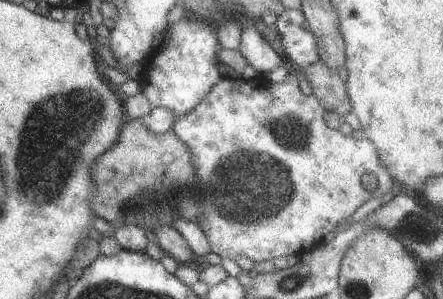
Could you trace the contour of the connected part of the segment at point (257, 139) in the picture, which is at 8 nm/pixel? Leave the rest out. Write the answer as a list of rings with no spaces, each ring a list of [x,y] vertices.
[[[290,74],[285,82],[274,83],[262,76],[254,79],[239,79],[232,77],[221,77],[218,83],[211,88],[211,91],[203,96],[200,104],[192,110],[178,117],[171,128],[176,136],[189,146],[191,159],[195,166],[196,174],[201,180],[201,214],[196,218],[198,226],[204,231],[212,252],[221,258],[235,259],[237,256],[248,256],[250,260],[260,262],[272,260],[278,256],[290,256],[295,254],[301,256],[316,245],[325,241],[336,232],[339,223],[351,216],[355,210],[371,198],[380,198],[386,192],[392,190],[394,182],[390,178],[388,171],[380,162],[379,154],[375,144],[372,144],[366,137],[354,138],[344,136],[338,129],[331,129],[324,120],[324,110],[321,102],[312,95],[302,93],[298,87],[301,75]]]

